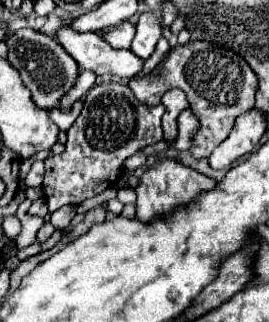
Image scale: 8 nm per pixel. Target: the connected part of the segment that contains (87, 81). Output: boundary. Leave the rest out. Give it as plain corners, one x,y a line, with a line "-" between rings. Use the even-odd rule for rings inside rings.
82,71
80,77
78,77
78,83
74,85
74,89
72,89
66,97
62,97
62,111
70,111
72,103
74,103
76,99
80,99
80,95
84,95
84,93
94,85
96,77
98,77
98,75
94,75
94,71

